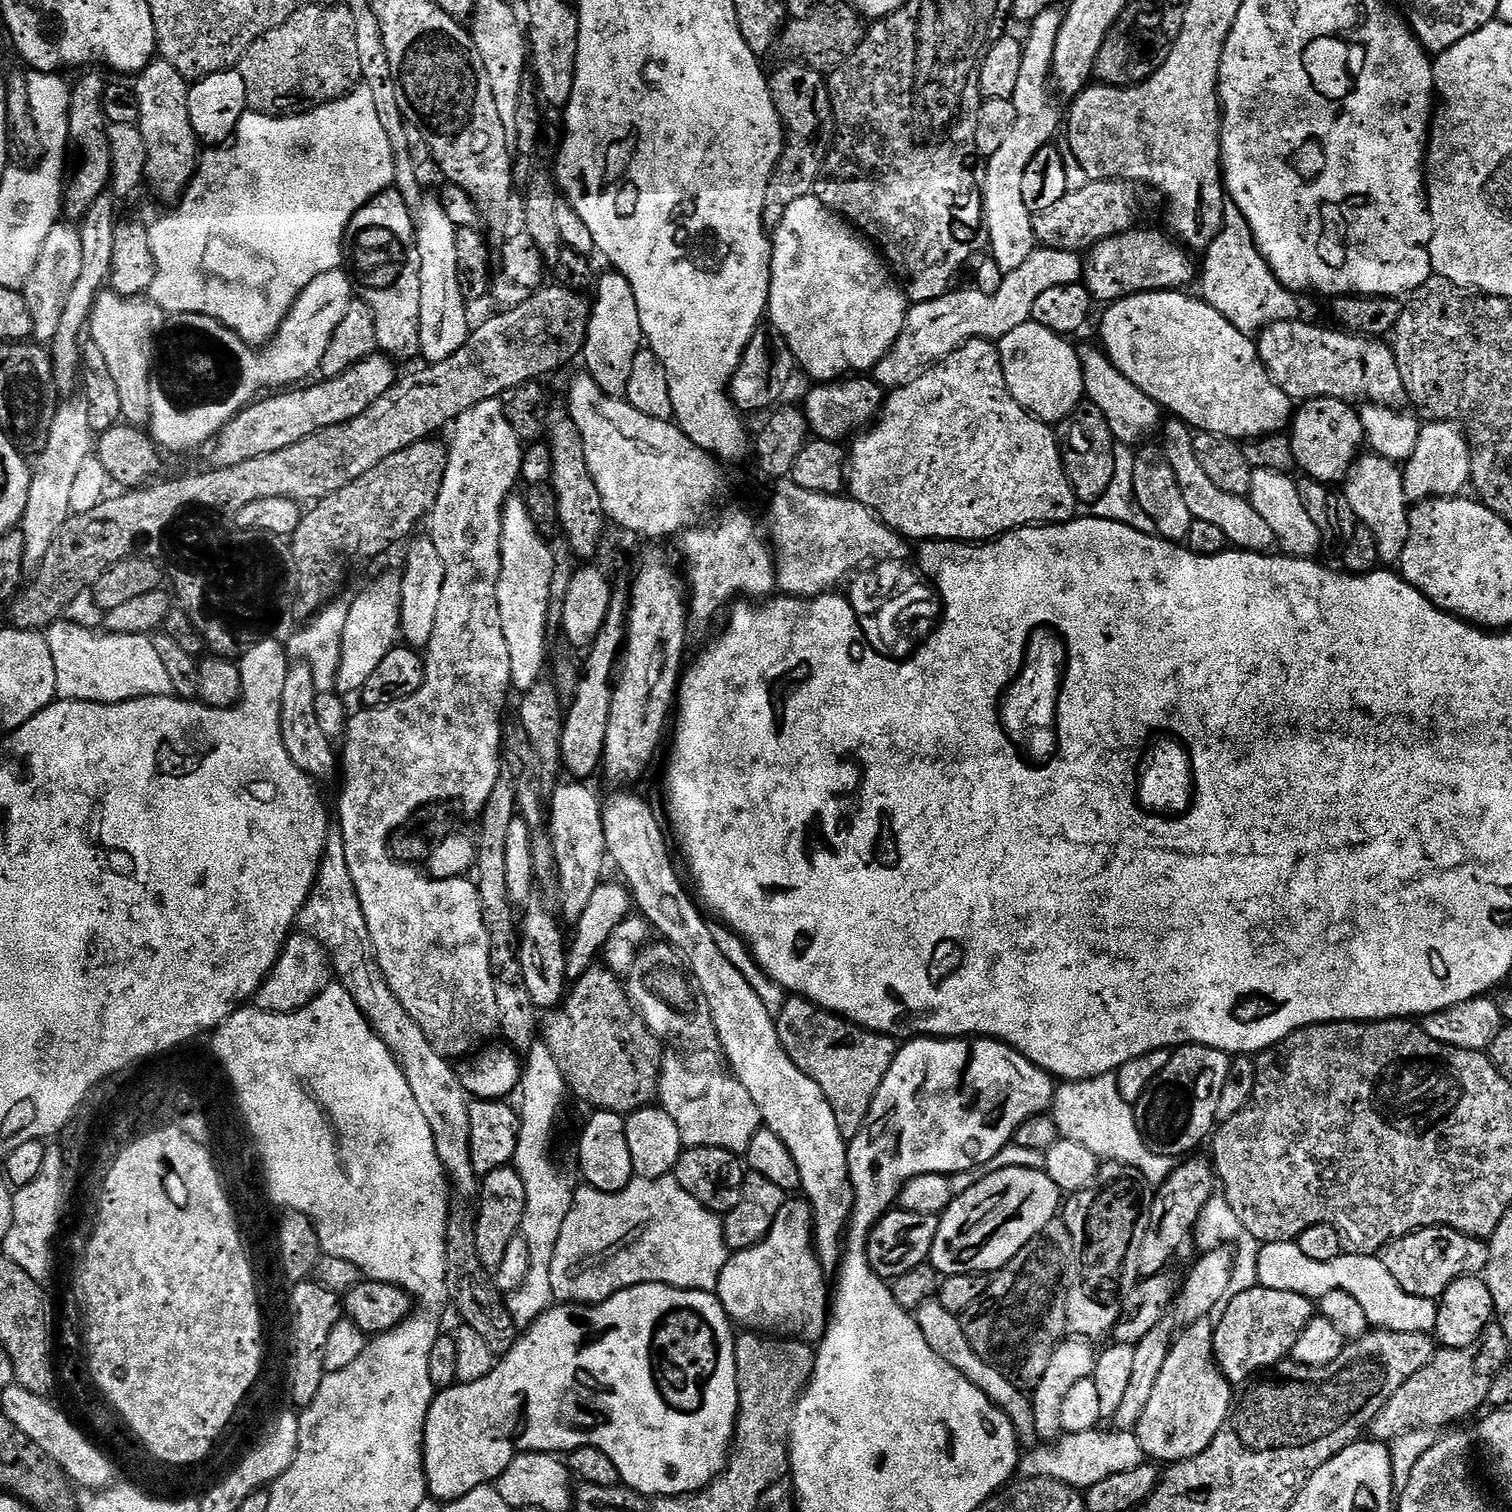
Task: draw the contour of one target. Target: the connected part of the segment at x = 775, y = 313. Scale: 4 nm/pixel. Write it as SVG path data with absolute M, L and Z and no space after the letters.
M815 194L798 198L798 202L786 210L770 239L772 285L767 315L770 320L772 316L771 327L784 337L802 372L804 368L812 382L836 382L849 374L871 373L877 362L892 349L898 334L902 334L910 307L908 297L894 279L881 253L831 212Z

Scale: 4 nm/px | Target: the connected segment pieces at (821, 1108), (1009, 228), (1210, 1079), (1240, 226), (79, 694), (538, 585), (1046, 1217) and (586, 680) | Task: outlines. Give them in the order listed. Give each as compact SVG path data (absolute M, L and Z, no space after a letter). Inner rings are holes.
M636 790L619 791L622 793L614 797L609 804L607 802L603 805L607 859L612 864L616 863L617 870L624 875L623 883L634 901L635 911L647 919L657 933L661 932L684 955L685 962L683 963L687 971L710 1006L710 1014L714 1018L716 1027L718 1048L724 1051L725 1058L732 1066L731 1075L740 1080L742 1086L746 1086L746 1090L750 1093L750 1098L754 1098L754 1106L758 1106L763 1127L778 1134L778 1138L782 1138L786 1150L790 1150L794 1158L794 1166L798 1168L800 1175L799 1191L803 1199L807 1200L808 1205L812 1207L812 1231L816 1259L820 1261L820 1266L825 1273L835 1273L840 1267L842 1253L846 1248L846 1229L852 1215L852 1205L846 1199L846 1193L850 1188L848 1144L840 1132L838 1118L830 1102L826 1102L826 1094L822 1094L818 1082L802 1074L802 1070L798 1070L798 1066L790 1062L778 1038L775 1019L772 1019L766 1012L763 999L755 993L754 987L747 982L746 978L730 964L729 959L718 950L718 945L711 934L710 920L700 913L701 905L694 899L691 891L688 893L684 889L684 884L680 881L679 874L676 873L676 864L672 861L671 854L668 853L668 840L664 837L663 828L656 821L655 810L638 793L632 791Z
M1059 7L1048 8L1042 14L1038 14L1036 20L1031 21L1028 32L1028 40L1023 41L1024 53L1022 54L1022 70L1018 73L1018 87L1014 89L1012 95L1012 105L1016 111L1016 121L1014 130L1006 137L1006 142L998 146L998 150L992 156L987 157L988 173L982 176L982 192L984 188L984 224L988 227L988 240L992 243L991 259L995 260L997 266L1005 274L1018 270L1030 258L1030 254L1035 252L1038 245L1036 235L1032 229L1032 217L1030 210L1026 210L1026 202L1022 202L1022 174L1026 174L1026 166L1030 166L1030 158L1038 154L1038 150L1045 147L1057 135L1056 127L1061 127L1062 116L1056 113L1056 108L1052 105L1052 100L1048 97L1048 84L1050 88L1050 77L1052 75L1052 63L1054 62L1054 48L1058 46L1058 34L1062 30L1064 22L1064 12Z
M1186 1044L1172 1052L1166 1070L1153 1078L1148 1091L1134 1105L1138 1130L1150 1151L1184 1158L1192 1154L1187 1152L1194 1151L1204 1139L1205 1143L1213 1135L1218 1124L1218 1098L1222 1095L1222 1082L1226 1082L1229 1059L1229 1053L1201 1044Z
M1234 206L1225 207L1222 230L1203 253L1202 284L1203 280L1202 299L1245 334L1259 333L1271 324L1295 320L1301 315L1296 301L1299 299L1278 282L1252 241L1250 222L1246 222L1242 210Z
M61 618L47 629L50 654L54 654L54 674L56 675L56 695L61 700L81 700L91 704L121 704L123 700L136 700L140 696L157 694L173 695L170 674L162 666L158 654L148 636L92 636L88 628L71 624L68 618Z
M510 498L504 503L504 517L502 518L502 570L498 578L498 610L502 614L502 634L506 634L506 646L510 646L510 674L512 675L511 687L517 688L517 693L523 694L530 691L535 684L541 683L543 674L546 672L546 657L550 652L550 637L548 635L548 603L550 602L550 582L554 578L554 552L550 547L549 541L541 536L540 531L534 526L534 522L530 518L528 508L524 504L523 499Z
M1039 1168L988 1172L974 1186L959 1193L940 1216L930 1263L941 1277L995 1274L1040 1233L1046 1222L1057 1219L1061 1208L1060 1188Z
M617 587L610 598L610 610L606 610L606 622L592 647L587 649L584 674L578 683L577 696L567 707L562 730L562 758L560 763L565 773L573 772L575 779L588 782L592 775L601 771L606 750L606 726L610 726L610 702L614 677L622 660L624 644L628 640L628 609L630 592L627 587Z

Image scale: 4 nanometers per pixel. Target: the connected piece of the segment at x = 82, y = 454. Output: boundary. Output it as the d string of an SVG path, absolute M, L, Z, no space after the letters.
M76 398L69 404L61 403L56 409L56 417L50 426L50 438L40 455L35 457L30 482L30 498L26 502L26 510L22 521L22 531L26 550L24 563L28 566L39 566L42 558L46 558L46 550L50 550L50 542L62 530L62 526L73 515L70 506L72 493L78 470L82 462L94 452L94 436L86 418L86 404L83 399Z

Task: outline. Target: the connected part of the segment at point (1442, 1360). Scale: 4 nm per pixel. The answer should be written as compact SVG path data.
M1490 1323L1486 1330L1474 1342L1465 1348L1441 1347L1414 1378L1402 1382L1394 1398L1386 1402L1386 1406L1372 1419L1370 1429L1371 1439L1377 1442L1391 1442L1404 1432L1412 1429L1447 1429L1456 1426L1459 1420L1467 1418L1471 1412L1488 1404L1490 1386L1498 1370L1502 1370L1508 1363L1510 1345L1506 1342L1506 1334L1498 1323Z

